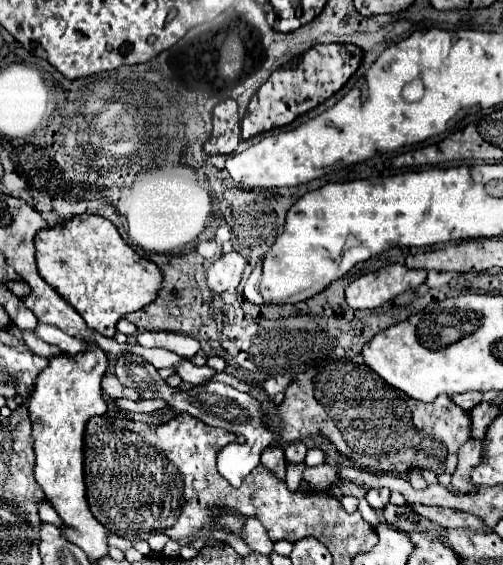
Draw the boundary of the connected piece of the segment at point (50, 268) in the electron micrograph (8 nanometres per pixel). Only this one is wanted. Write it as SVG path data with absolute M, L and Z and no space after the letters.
M79 214L53 228L39 230L39 234L35 234L35 248L39 274L83 316L89 328L107 338L115 334L115 324L119 318L123 318L127 312L141 310L145 304L151 304L161 288L161 272L157 264L137 256L137 252L119 236L117 228L97 214Z

